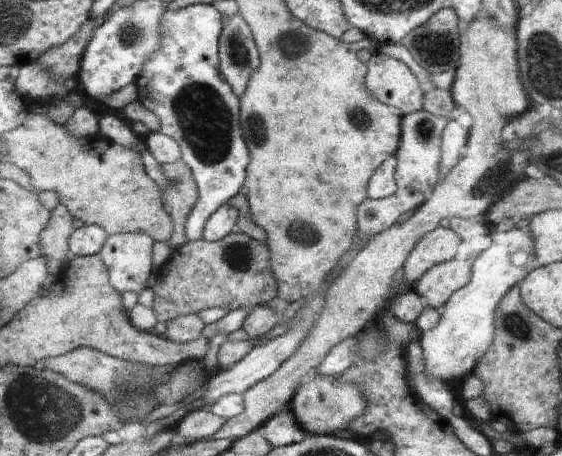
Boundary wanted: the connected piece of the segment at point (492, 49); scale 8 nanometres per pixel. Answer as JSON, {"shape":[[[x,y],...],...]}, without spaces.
{"shape":[[[485,16],[473,19],[473,22],[461,23],[459,26],[460,57],[454,72],[454,81],[449,91],[457,107],[469,112],[473,120],[473,125],[469,128],[463,157],[442,178],[442,181],[434,186],[433,192],[427,200],[409,215],[407,221],[395,223],[387,230],[372,237],[347,262],[341,272],[332,281],[329,281],[329,288],[324,296],[321,310],[315,317],[307,336],[303,339],[299,348],[273,374],[246,390],[243,394],[243,412],[228,419],[224,426],[209,439],[240,439],[253,429],[258,429],[262,424],[265,424],[272,416],[275,416],[277,411],[289,404],[293,395],[308,380],[309,375],[320,366],[331,347],[339,344],[339,341],[344,338],[365,329],[369,323],[375,320],[378,313],[386,307],[388,299],[392,296],[392,284],[396,274],[402,270],[406,258],[423,236],[439,227],[439,222],[443,218],[449,220],[453,217],[483,219],[489,206],[500,196],[503,196],[507,192],[507,188],[511,188],[511,184],[515,184],[519,178],[525,178],[525,174],[523,174],[525,164],[515,164],[515,162],[509,160],[509,154],[511,152],[514,154],[516,151],[509,151],[506,148],[506,142],[501,136],[505,124],[511,121],[513,117],[525,112],[529,108],[529,104],[531,104],[530,100],[527,100],[527,94],[525,94],[523,86],[521,86],[519,66],[517,66],[517,36],[515,36],[515,30],[505,30],[499,24],[495,24],[495,20],[489,20]]]}

